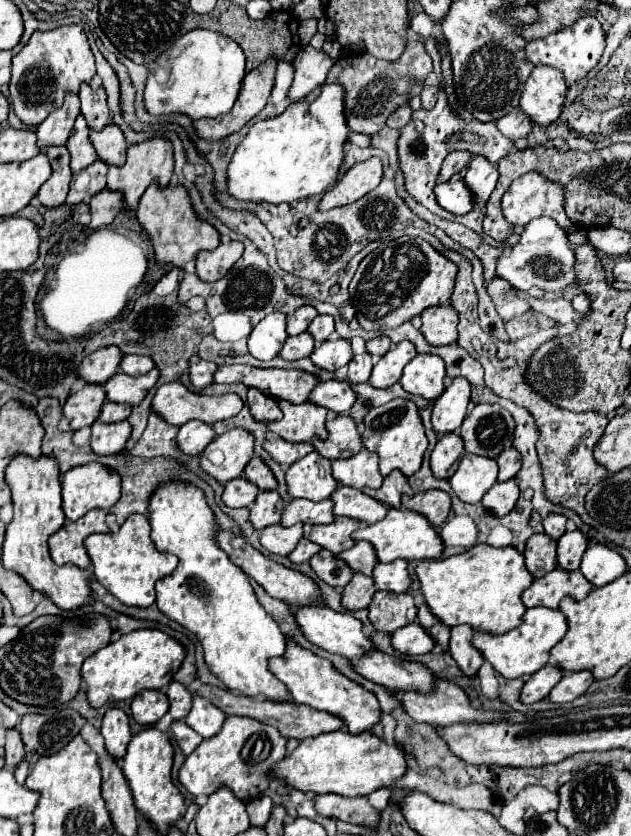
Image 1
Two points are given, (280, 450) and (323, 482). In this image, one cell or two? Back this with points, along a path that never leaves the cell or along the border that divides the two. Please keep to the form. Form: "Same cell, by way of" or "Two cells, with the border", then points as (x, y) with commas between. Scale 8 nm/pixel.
Two cells, with the border (285, 469), (289, 468), (293, 463), (295, 463), (295, 461), (298, 461), (300, 458), (305, 457), (307, 453), (311, 453), (311, 451), (314, 451)

